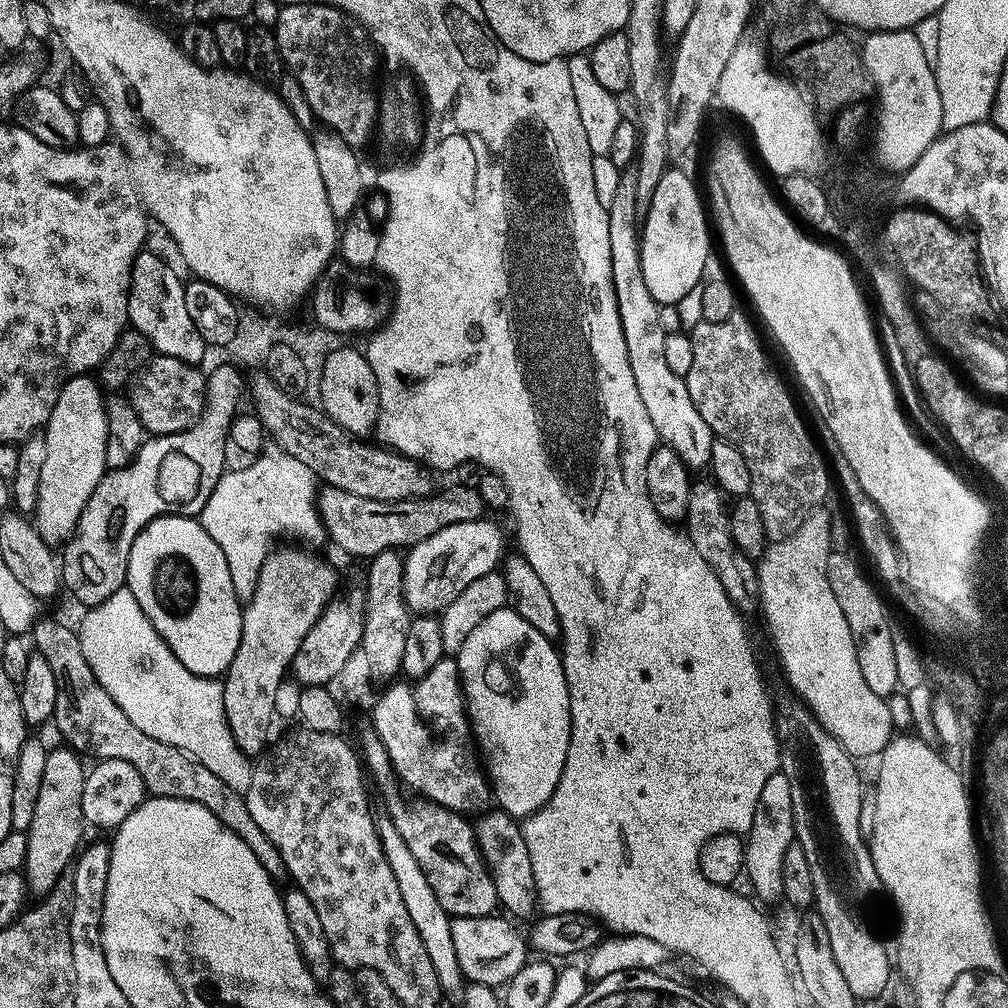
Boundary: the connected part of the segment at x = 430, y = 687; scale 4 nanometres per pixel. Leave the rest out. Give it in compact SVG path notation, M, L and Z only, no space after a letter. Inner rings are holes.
M445 658L432 668L431 672L422 680L422 709L426 718L432 718L438 726L440 732L436 732L436 742L428 744L428 764L424 768L430 768L434 772L434 778L428 782L428 793L432 794L432 801L435 804L442 805L452 812L468 814L468 811L477 811L480 796L484 796L491 785L487 780L483 770L477 747L464 748L466 744L466 730L471 726L471 720L468 719L467 701L464 699L463 684L460 680L460 664L457 659Z

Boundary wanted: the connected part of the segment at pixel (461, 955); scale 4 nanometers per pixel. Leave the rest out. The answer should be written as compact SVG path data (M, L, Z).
M500 914L494 916L483 916L482 918L462 918L461 916L457 916L453 919L452 938L454 940L454 951L458 958L458 966L462 970L465 981L467 981L468 984L481 984L487 988L495 988L497 990L503 989L517 974L519 974L519 972L522 971L523 968L526 967L528 963L530 963L530 944L526 939L525 933L523 936L523 934L515 928L517 925L513 923L511 919L505 918L506 920L503 920L502 916L503 915Z

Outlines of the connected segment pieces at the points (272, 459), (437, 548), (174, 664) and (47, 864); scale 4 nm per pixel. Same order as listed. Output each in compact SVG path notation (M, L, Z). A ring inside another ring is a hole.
M265 451L259 458L251 461L253 464L249 468L240 468L237 472L225 471L214 494L210 494L210 502L206 502L204 513L198 517L198 523L204 527L206 534L210 534L210 538L218 542L222 554L226 554L226 566L230 566L230 578L234 578L236 597L241 602L255 598L260 571L277 543L276 536L282 535L283 532L297 536L300 540L324 540L326 536L318 507L318 477L290 453L275 451Z
M490 520L449 526L410 549L404 561L404 601L408 603L409 612L417 617L443 613L470 582L478 582L478 578L486 578L486 574L497 571L506 556L504 532Z
M120 588L118 594L106 598L106 602L95 605L89 612L92 613L78 624L82 654L86 654L86 662L90 662L90 670L94 670L106 694L110 694L110 698L122 706L122 714L126 714L126 718L130 718L138 730L150 734L150 738L158 738L158 742L166 742L182 750L202 762L202 766L213 774L221 774L232 752L232 776L228 785L230 790L246 794L250 790L254 764L240 748L234 747L236 739L226 718L223 683L206 676L195 676L186 670L186 666L182 666L182 662L178 662L168 643L160 637L158 630L154 630L150 618L146 618L142 606L138 606L138 598L134 598L131 588Z
M60 746L49 751L46 778L42 778L42 794L38 794L38 810L34 810L34 822L27 833L26 879L28 891L33 897L43 898L52 893L60 877L73 867L85 843L86 821L82 810L84 777L81 757L71 747Z

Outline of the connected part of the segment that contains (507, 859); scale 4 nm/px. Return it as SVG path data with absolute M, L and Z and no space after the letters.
M502 810L495 811L485 813L486 816L479 823L475 823L474 829L480 852L492 876L501 907L505 911L507 909L510 912L508 914L517 921L530 917L533 919L534 912L538 910L539 896L536 890L537 880L534 878L530 848L526 845L523 829L515 820Z

